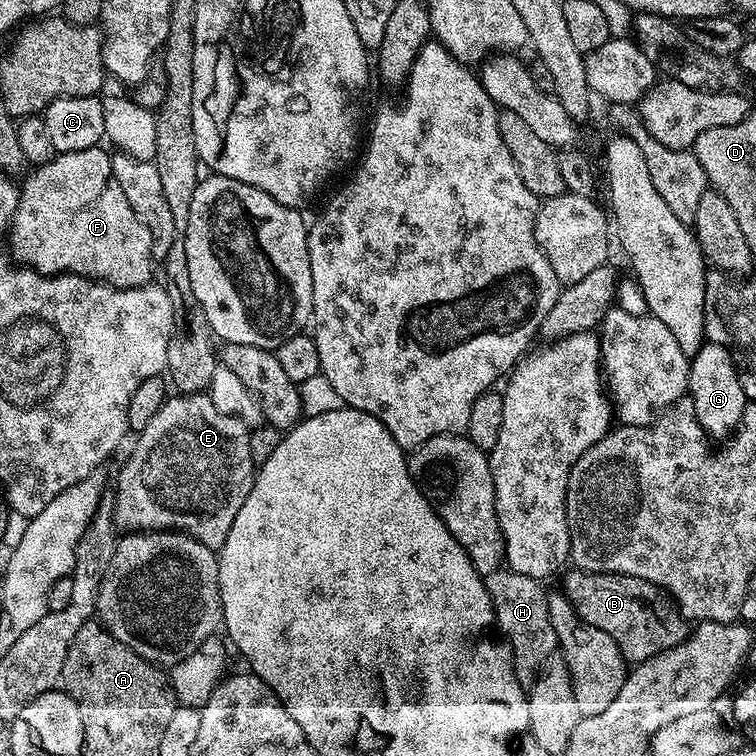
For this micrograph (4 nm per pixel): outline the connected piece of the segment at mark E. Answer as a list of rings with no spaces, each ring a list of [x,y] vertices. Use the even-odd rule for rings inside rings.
[[[197,390],[169,395],[135,439],[136,445],[116,482],[117,529],[175,530],[188,533],[213,550],[223,548],[226,534],[230,534],[230,526],[234,526],[234,518],[238,518],[238,510],[242,510],[242,502],[246,502],[258,471],[250,454],[249,426],[239,417],[223,413],[209,395]]]

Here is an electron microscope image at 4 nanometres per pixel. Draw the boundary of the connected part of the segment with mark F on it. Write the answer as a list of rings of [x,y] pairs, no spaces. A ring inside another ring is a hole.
[[[97,146],[95,148],[87,148],[86,150],[62,152],[56,155],[50,162],[39,165],[35,170],[32,170],[32,173],[28,176],[28,181],[22,184],[20,188],[20,204],[16,207],[16,213],[12,215],[10,231],[7,233],[6,239],[12,243],[13,253],[11,252],[11,255],[21,265],[35,268],[36,271],[44,276],[58,276],[61,274],[87,276],[89,280],[102,280],[105,284],[114,285],[115,288],[137,288],[142,284],[149,283],[153,279],[152,235],[146,225],[134,214],[130,202],[126,202],[126,194],[122,194],[122,186],[118,186],[118,182],[112,173],[111,155],[107,151],[104,153],[102,149],[103,147]]]

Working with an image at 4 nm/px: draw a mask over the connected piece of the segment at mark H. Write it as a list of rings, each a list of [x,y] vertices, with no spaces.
[[[507,566],[484,577],[484,585],[492,599],[494,624],[504,631],[503,639],[512,650],[512,666],[522,682],[532,682],[545,662],[557,651],[556,631],[550,626],[548,598],[541,581],[526,574],[518,574]]]

